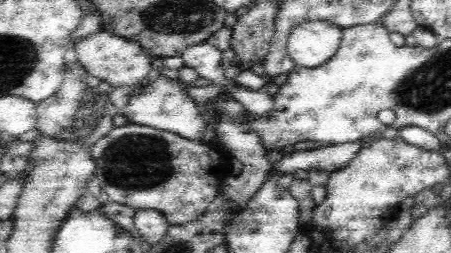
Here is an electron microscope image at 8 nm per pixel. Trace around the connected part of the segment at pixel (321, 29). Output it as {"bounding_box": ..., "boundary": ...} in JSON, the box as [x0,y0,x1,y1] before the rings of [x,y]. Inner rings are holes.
{"bounding_box":[287,20,343,68],"boundary":[[[328,20],[304,22],[290,33],[287,52],[300,68],[320,67],[338,51],[342,31],[343,28]]]}

